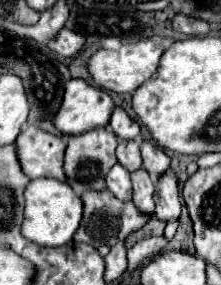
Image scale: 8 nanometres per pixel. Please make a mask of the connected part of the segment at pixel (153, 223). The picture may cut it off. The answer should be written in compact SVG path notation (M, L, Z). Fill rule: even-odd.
M152 218L146 226L142 226L140 230L136 230L136 232L132 232L132 236L128 236L126 238L126 248L130 248L132 246L132 242L136 242L136 240L142 240L144 236L160 236L162 234L162 230L164 230L164 226L166 226L166 222L164 220L158 220L158 218Z

